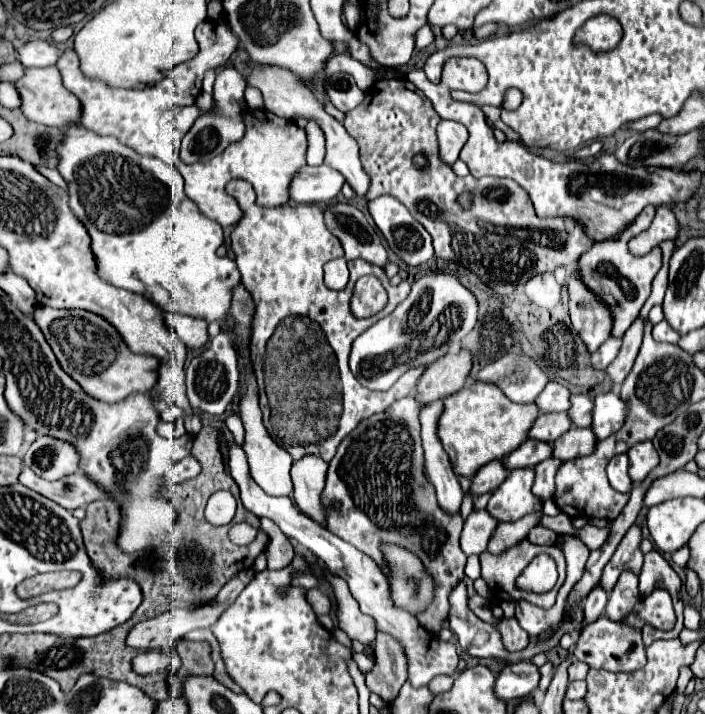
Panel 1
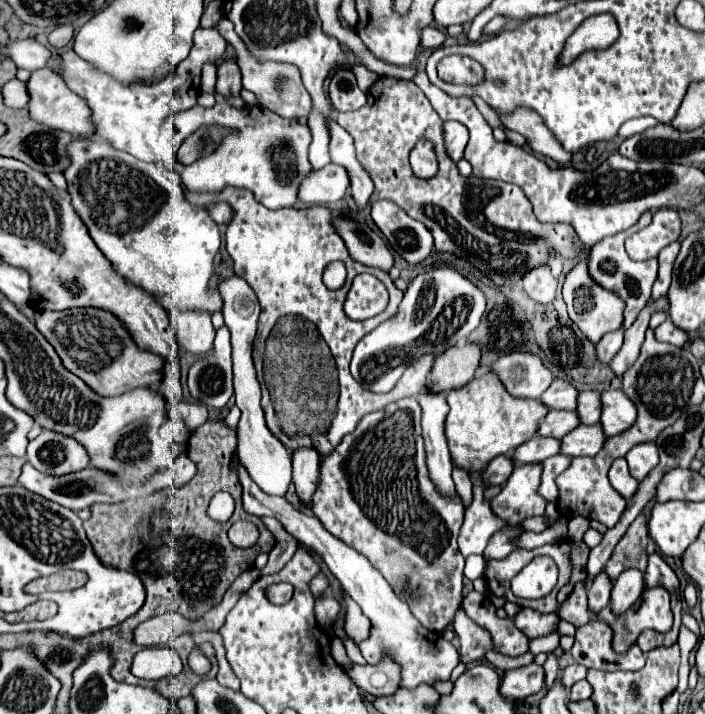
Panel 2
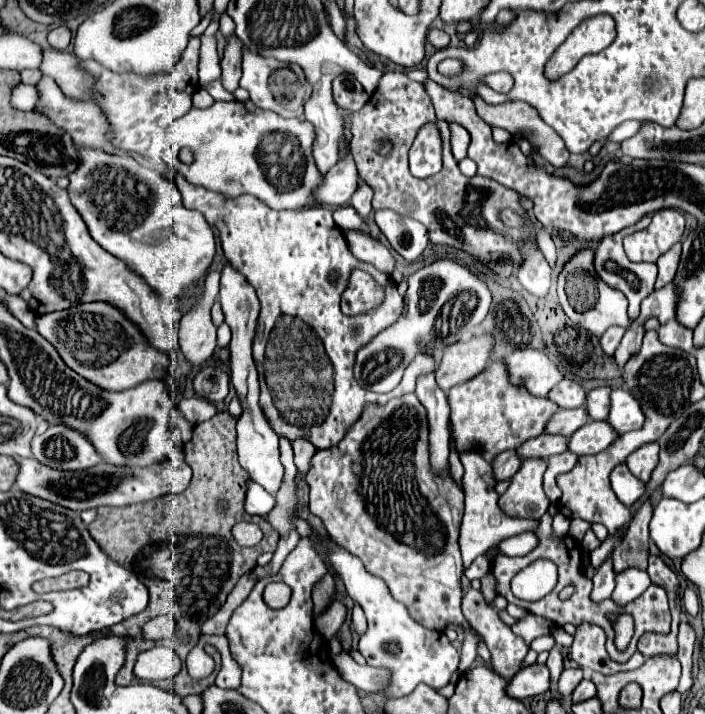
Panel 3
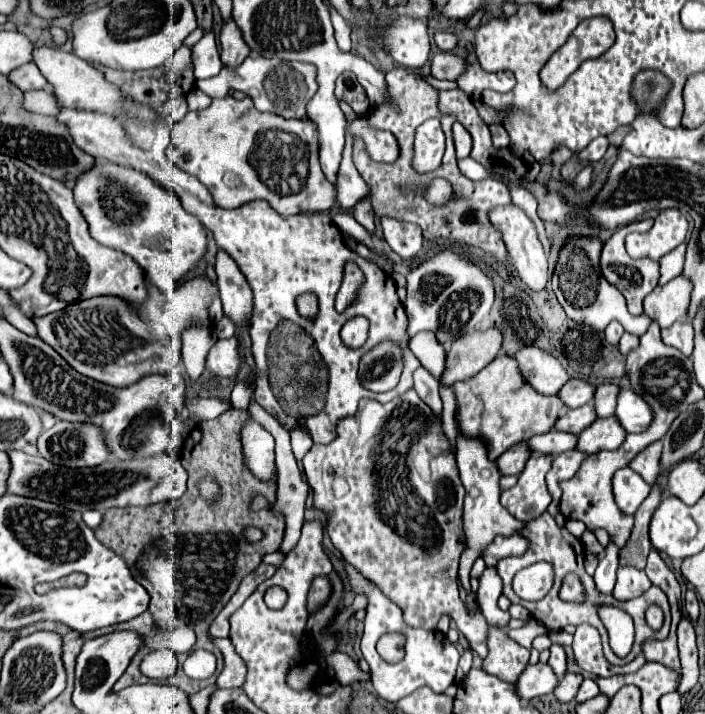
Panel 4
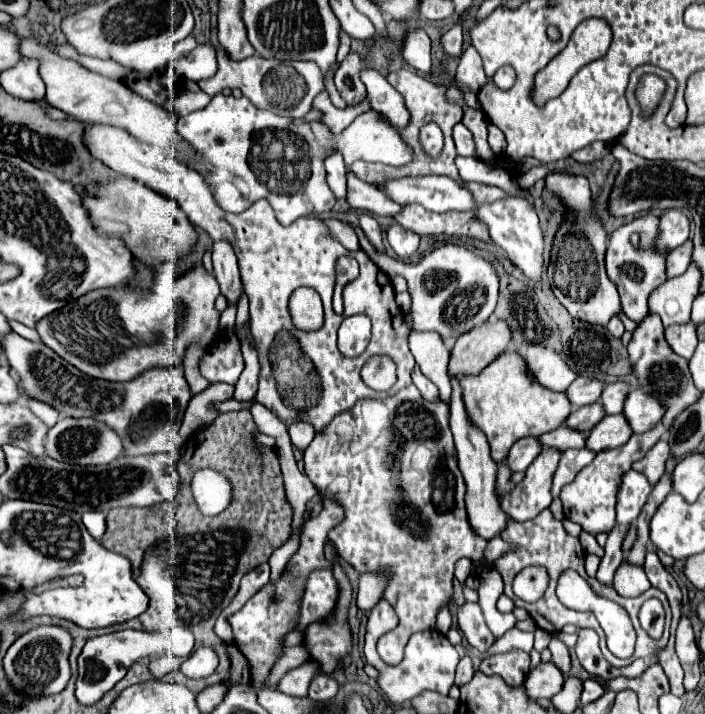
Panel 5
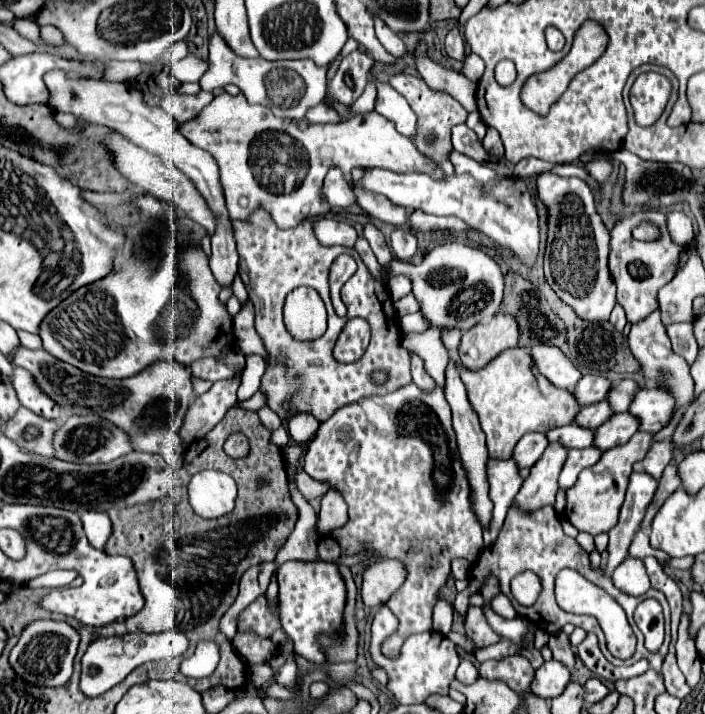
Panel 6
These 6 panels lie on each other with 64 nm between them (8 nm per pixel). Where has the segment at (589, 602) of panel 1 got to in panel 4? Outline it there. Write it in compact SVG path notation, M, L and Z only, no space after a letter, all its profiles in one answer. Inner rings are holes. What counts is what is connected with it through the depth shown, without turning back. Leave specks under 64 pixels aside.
M610 540L604 554L600 556L600 564L594 574L594 582L596 582L596 588L600 588L600 592L612 592L612 588L614 588L616 570L618 570L618 552L620 550Z

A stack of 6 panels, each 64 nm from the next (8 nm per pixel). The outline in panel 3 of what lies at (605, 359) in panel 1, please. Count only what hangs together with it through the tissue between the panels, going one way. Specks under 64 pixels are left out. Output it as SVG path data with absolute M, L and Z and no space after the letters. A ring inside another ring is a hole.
M610 326L604 334L602 334L602 338L600 338L600 344L602 344L602 350L608 354L608 356L612 356L614 354L614 350L616 350L616 346L620 344L620 340L622 340L622 336L624 336L624 328L620 328L620 326Z

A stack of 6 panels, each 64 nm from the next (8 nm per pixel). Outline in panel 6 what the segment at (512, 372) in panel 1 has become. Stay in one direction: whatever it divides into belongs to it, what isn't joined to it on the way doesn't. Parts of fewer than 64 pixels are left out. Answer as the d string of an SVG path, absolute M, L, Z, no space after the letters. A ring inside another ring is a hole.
M536 344L530 348L536 368L542 376L546 376L556 388L572 390L576 382L582 378L580 370L570 362L570 358L558 348L548 344Z

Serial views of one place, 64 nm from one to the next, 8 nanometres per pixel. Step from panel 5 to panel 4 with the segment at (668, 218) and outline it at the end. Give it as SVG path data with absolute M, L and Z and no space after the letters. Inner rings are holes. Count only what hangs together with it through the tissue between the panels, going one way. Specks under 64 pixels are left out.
M662 210L648 234L628 234L626 250L632 258L660 260L686 240L688 220L680 210Z

